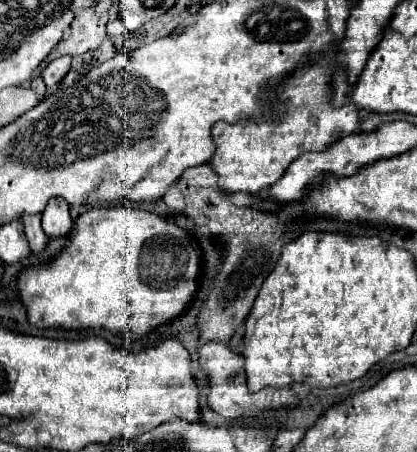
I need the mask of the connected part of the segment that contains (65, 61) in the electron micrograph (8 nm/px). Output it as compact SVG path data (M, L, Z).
M64 55L60 59L54 59L44 71L42 71L42 79L46 83L46 87L54 87L60 85L60 81L66 77L66 73L70 71L70 57Z

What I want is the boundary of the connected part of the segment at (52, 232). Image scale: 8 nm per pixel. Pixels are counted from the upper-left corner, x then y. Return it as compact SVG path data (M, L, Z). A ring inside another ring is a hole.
M54 197L48 201L42 213L42 229L50 239L66 237L72 231L72 217L66 201L62 201L60 197Z

